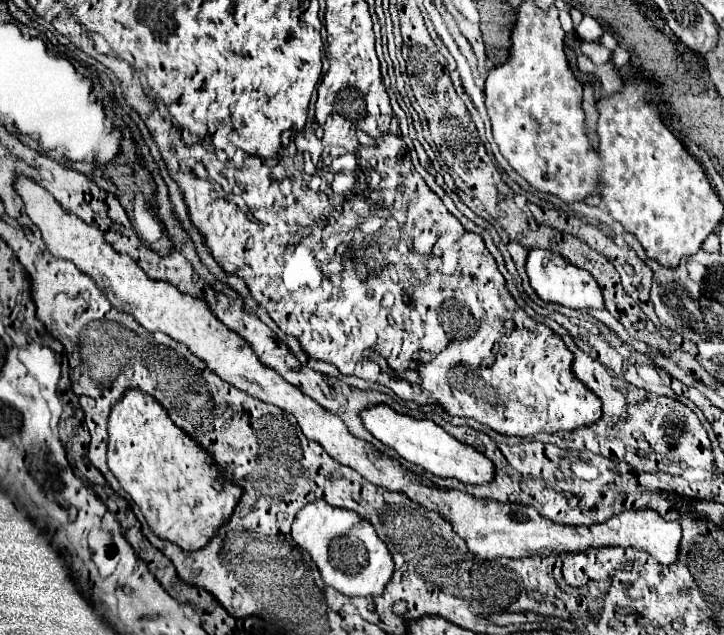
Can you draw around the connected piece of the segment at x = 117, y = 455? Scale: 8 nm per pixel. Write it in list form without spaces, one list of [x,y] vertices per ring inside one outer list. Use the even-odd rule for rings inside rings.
[[[126,389],[108,417],[108,467],[132,495],[150,529],[192,553],[208,545],[228,521],[242,489],[224,481],[214,457],[172,423],[164,407],[140,389]]]

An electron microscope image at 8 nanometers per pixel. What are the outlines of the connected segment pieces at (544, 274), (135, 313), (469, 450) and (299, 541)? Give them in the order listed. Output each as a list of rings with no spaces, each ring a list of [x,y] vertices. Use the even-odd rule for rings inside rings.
[[[530,249],[528,257],[526,257],[526,275],[530,279],[530,287],[534,289],[534,293],[548,303],[558,303],[564,307],[572,307],[576,311],[582,309],[604,309],[604,299],[602,299],[602,291],[598,287],[598,283],[594,281],[594,277],[584,271],[578,269],[576,265],[572,265],[570,261],[566,261],[562,255],[548,251],[548,249]]]
[[[16,175],[14,189],[22,197],[24,207],[32,223],[40,229],[42,239],[48,251],[60,259],[72,261],[82,273],[90,275],[96,285],[106,293],[112,307],[130,313],[144,329],[148,331],[162,331],[168,337],[184,343],[198,359],[206,363],[210,371],[214,371],[222,381],[238,387],[240,391],[260,399],[264,403],[282,407],[284,411],[292,413],[298,419],[302,433],[320,443],[326,453],[342,465],[352,467],[368,481],[378,487],[386,487],[390,491],[404,491],[412,501],[420,503],[426,509],[432,509],[446,519],[452,529],[468,543],[468,549],[480,559],[520,559],[520,557],[546,557],[546,555],[560,555],[566,551],[586,551],[590,547],[634,547],[648,551],[654,559],[662,565],[670,565],[678,559],[678,543],[682,537],[680,523],[664,521],[660,513],[654,509],[630,509],[616,517],[610,517],[604,523],[596,525],[560,525],[544,515],[540,515],[530,505],[514,505],[514,503],[500,503],[492,499],[476,499],[468,493],[458,489],[440,489],[430,483],[424,475],[416,475],[396,459],[380,453],[374,445],[356,439],[344,421],[336,417],[332,411],[318,405],[314,399],[304,395],[300,389],[290,385],[282,375],[274,369],[260,363],[256,353],[252,351],[250,343],[242,339],[238,333],[228,329],[210,309],[204,299],[180,293],[166,281],[150,279],[136,261],[128,255],[120,255],[112,249],[110,243],[104,241],[102,233],[80,221],[74,213],[68,213],[46,189],[42,189],[36,181]]]
[[[376,405],[376,407],[362,411],[362,421],[364,421],[364,427],[376,439],[380,439],[384,445],[390,445],[400,457],[422,467],[424,471],[430,471],[438,477],[456,477],[470,485],[482,485],[482,483],[488,483],[494,479],[492,461],[488,461],[474,447],[456,441],[442,427],[438,427],[434,421],[412,419],[408,415],[396,413],[394,409],[386,407],[386,405]]]
[[[326,501],[308,503],[296,513],[290,535],[298,547],[310,553],[324,583],[344,595],[376,597],[392,577],[394,563],[388,547],[380,541],[370,521],[358,517],[354,511],[332,507]]]

